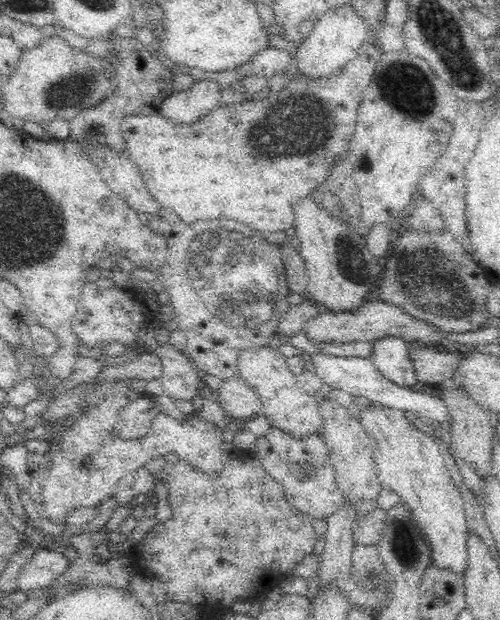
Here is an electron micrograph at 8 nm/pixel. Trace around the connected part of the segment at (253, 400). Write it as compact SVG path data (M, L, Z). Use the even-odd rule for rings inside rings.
M239 375L221 381L216 400L226 416L238 421L261 415L263 409L258 393Z

